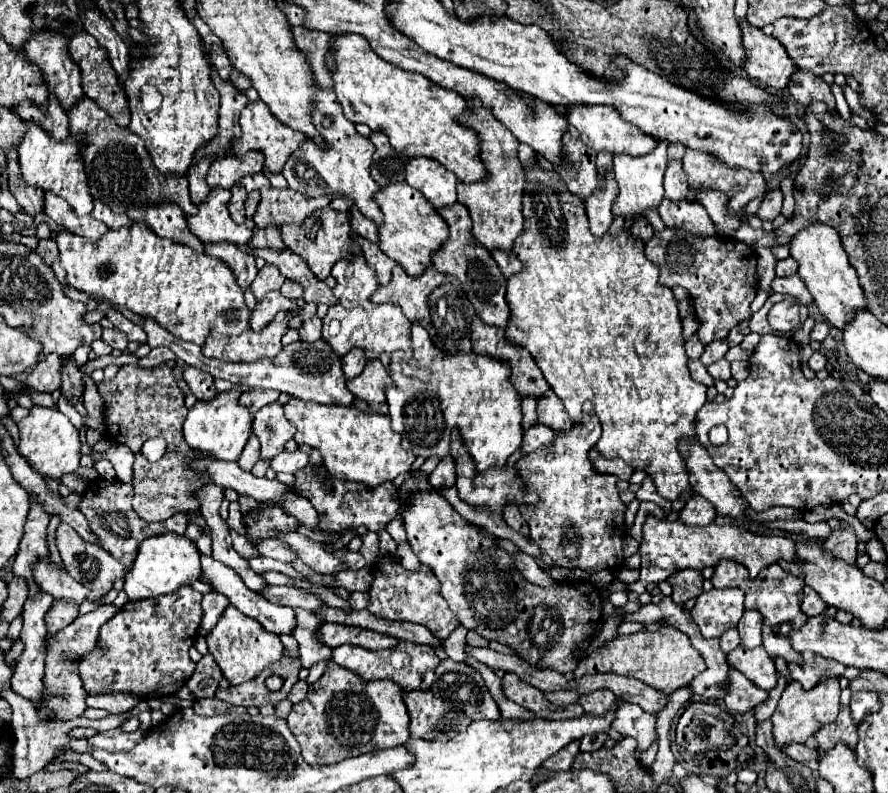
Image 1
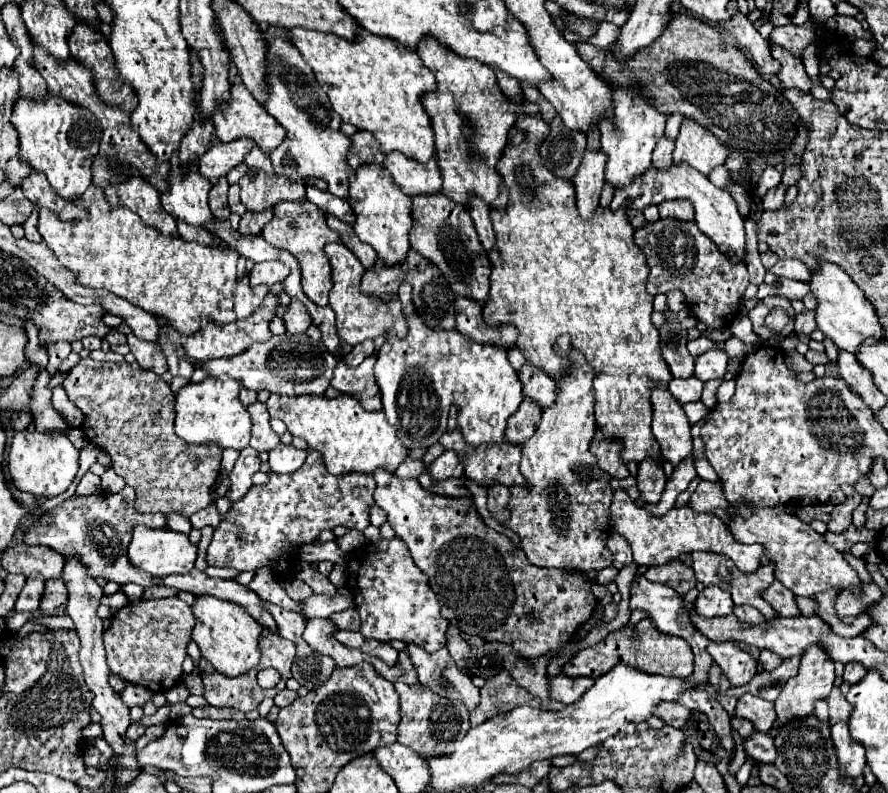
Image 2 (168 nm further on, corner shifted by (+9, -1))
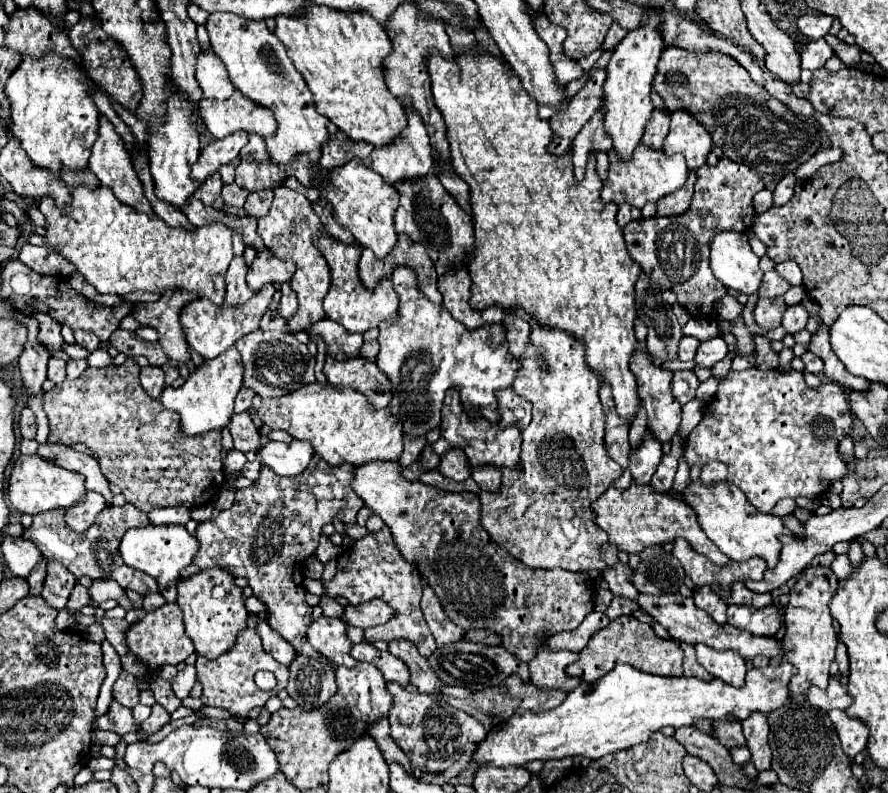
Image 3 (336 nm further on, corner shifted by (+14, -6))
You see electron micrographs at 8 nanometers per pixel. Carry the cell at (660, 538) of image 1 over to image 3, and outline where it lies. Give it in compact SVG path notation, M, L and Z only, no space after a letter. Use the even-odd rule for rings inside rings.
M632 479L628 489L610 487L604 495L600 495L592 503L592 511L596 513L596 523L604 527L608 533L608 543L616 545L626 553L640 553L646 545L662 545L664 541L674 541L676 537L684 537L692 549L716 565L728 565L730 559L704 535L696 521L696 513L682 501L670 497L668 493L658 493L652 485L640 487Z

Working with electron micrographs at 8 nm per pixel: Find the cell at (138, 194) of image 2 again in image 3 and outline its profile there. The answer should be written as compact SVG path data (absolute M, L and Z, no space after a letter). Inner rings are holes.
M100 115L98 139L96 139L94 147L92 147L92 155L90 155L90 165L88 165L88 169L100 179L102 185L110 187L110 189L114 191L114 195L116 195L122 203L134 207L136 211L144 211L144 213L148 213L148 215L154 215L154 211L152 211L148 199L144 197L142 183L140 183L140 179L138 179L138 175L136 175L136 171L134 171L134 167L132 167L132 159L130 159L130 155L128 155L128 151L126 151L126 147L124 147L124 141L120 139L120 135L118 135L116 129L112 127L112 123L110 123L108 119L104 119L104 115Z

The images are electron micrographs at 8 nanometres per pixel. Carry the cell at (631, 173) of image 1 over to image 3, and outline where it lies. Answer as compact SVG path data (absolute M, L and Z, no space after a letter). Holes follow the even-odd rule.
M650 9L644 13L644 27L630 31L614 49L614 55L608 63L608 79L604 83L604 127L608 135L614 141L614 151L628 161L632 157L634 147L642 141L644 127L652 113L652 101L650 101L650 83L656 73L656 65L660 59L660 53L664 49L664 41L660 37L660 9Z

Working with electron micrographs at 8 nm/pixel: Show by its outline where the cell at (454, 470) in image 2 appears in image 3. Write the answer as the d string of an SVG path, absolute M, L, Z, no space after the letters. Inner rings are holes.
M458 447L450 449L448 453L442 455L442 461L440 461L438 469L440 469L442 475L446 475L454 481L464 481L472 473L472 467L468 467L468 457Z

